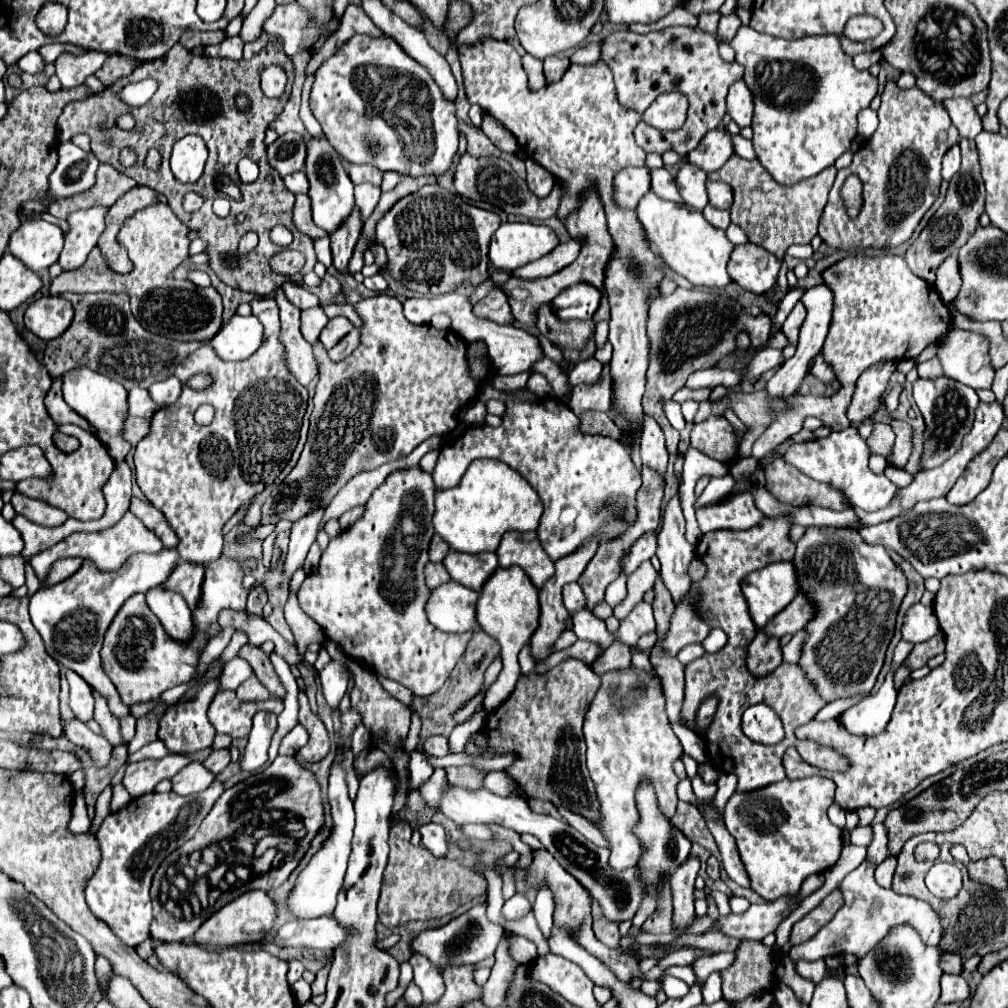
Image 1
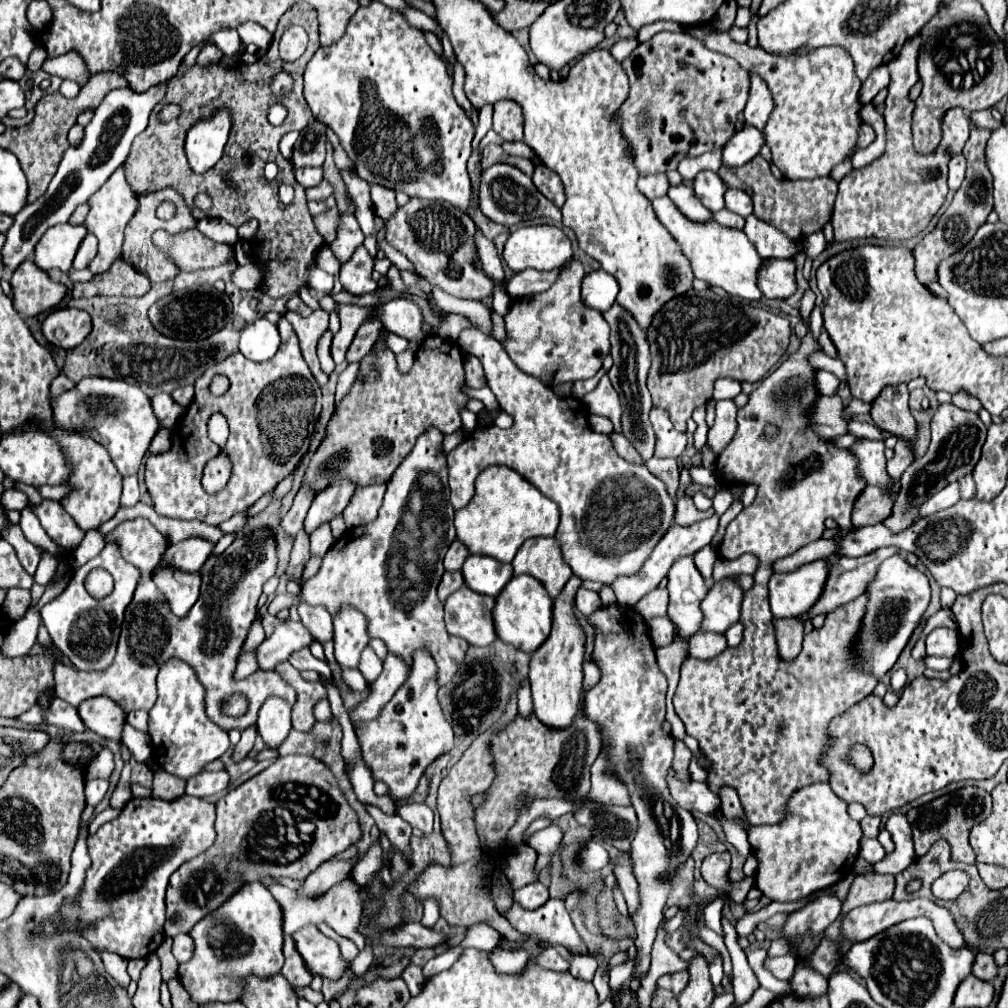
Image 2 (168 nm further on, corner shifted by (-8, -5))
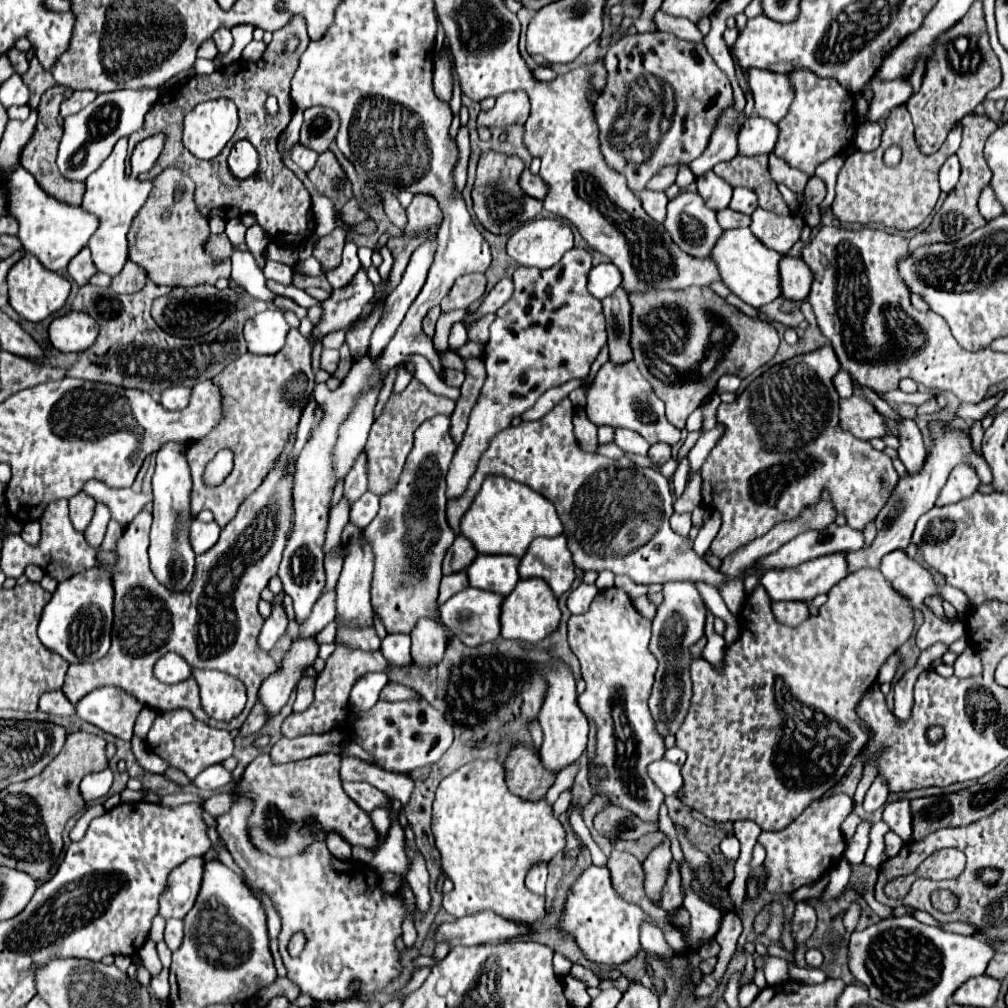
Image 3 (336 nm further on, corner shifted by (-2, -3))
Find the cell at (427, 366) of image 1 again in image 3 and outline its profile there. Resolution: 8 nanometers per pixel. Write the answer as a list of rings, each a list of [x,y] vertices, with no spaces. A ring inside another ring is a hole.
[[[420,382],[416,384],[408,384],[404,392],[396,394],[392,392],[382,414],[374,420],[372,430],[370,430],[370,438],[366,442],[366,456],[368,456],[368,490],[374,494],[386,494],[388,490],[394,488],[394,484],[398,482],[398,476],[402,472],[404,460],[408,456],[408,450],[412,448],[412,436],[414,430],[428,418],[436,416],[436,414],[446,414],[450,416],[454,412],[456,402],[446,398],[446,396],[436,396],[432,392],[428,392]]]

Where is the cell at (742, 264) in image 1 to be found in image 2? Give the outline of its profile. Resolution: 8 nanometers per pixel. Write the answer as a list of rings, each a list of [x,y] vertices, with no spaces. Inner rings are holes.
[[[772,258],[760,268],[760,290],[766,298],[790,298],[796,292],[796,264],[786,258]]]

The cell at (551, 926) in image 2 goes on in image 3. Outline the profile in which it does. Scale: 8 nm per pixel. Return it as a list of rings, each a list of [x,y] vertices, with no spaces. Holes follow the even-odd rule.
[[[474,760],[450,776],[446,776],[434,800],[432,832],[436,836],[436,846],[442,852],[442,868],[454,882],[452,892],[444,894],[444,910],[456,918],[472,916],[482,910],[494,910],[494,914],[512,920],[516,924],[534,926],[544,920],[546,906],[544,898],[528,892],[524,888],[524,876],[536,860],[552,860],[564,850],[564,826],[552,816],[552,806],[546,800],[526,802],[508,792],[504,782],[504,768],[498,760]]]

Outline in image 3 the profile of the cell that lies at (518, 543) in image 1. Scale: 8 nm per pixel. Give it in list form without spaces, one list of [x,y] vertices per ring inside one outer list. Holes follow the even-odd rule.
[[[564,536],[534,538],[518,566],[520,578],[542,578],[560,596],[574,582],[574,564]]]

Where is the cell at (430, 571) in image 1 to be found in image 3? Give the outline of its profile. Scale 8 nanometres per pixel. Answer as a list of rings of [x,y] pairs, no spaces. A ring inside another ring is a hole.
[[[460,570],[458,574],[448,574],[448,576],[444,576],[442,582],[440,582],[440,596],[438,596],[438,602],[444,604],[446,598],[454,596],[456,592],[464,590],[466,586],[468,586],[468,576],[466,576],[464,570]]]

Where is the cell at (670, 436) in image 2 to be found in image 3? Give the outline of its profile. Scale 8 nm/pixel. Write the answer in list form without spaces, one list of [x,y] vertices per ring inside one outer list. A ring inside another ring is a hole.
[[[606,362],[598,370],[598,374],[594,376],[592,386],[588,388],[588,394],[586,394],[586,412],[588,412],[588,418],[596,426],[600,426],[600,424],[608,424],[612,428],[626,426],[626,428],[638,432],[640,436],[644,436],[648,440],[648,444],[666,442],[666,444],[674,446],[680,442],[680,430],[674,428],[664,416],[664,402],[656,398],[650,384],[642,378],[642,374],[638,372],[634,362],[620,364],[620,366]]]

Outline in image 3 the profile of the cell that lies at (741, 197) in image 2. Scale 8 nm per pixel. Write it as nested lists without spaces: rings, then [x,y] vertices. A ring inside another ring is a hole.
[[[734,188],[734,194],[732,194],[732,200],[730,200],[730,208],[736,210],[736,212],[742,212],[742,214],[752,214],[758,206],[758,198],[752,190],[746,190],[746,188]]]

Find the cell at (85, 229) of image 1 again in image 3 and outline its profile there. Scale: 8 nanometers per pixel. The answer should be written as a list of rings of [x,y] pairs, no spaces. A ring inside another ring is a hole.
[[[126,138],[118,140],[112,154],[102,162],[102,166],[90,174],[90,178],[86,178],[86,194],[84,194],[84,202],[82,208],[86,212],[92,212],[94,216],[98,216],[100,226],[98,230],[92,234],[88,246],[92,250],[92,260],[98,268],[98,272],[116,276],[124,262],[128,260],[128,242],[126,242],[126,232],[130,228],[132,218],[136,216],[136,212],[142,208],[142,204],[146,202],[152,184],[150,182],[140,182],[138,178],[126,176],[124,174],[124,154],[126,154]]]

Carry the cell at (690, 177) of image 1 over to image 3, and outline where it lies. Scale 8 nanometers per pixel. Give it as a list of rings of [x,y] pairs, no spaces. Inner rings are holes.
[[[712,170],[710,174],[702,174],[702,178],[698,178],[696,184],[706,206],[710,206],[712,210],[722,210],[728,206],[732,198],[732,186],[724,182],[720,176],[716,176]]]

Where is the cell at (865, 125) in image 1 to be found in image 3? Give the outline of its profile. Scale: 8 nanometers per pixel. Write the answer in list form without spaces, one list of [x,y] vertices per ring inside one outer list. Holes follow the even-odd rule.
[[[862,122],[862,124],[856,128],[854,144],[858,146],[858,150],[870,152],[870,150],[878,148],[878,144],[880,144],[880,134],[882,134],[882,128],[880,128],[878,122]]]

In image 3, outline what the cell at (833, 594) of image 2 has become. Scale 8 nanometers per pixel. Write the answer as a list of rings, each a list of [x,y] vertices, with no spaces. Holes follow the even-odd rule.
[[[932,420],[930,422],[930,440],[932,440],[932,448],[930,448],[930,452],[928,452],[928,456],[924,460],[922,470],[918,474],[902,476],[898,480],[898,486],[890,494],[890,502],[886,502],[886,506],[878,512],[878,518],[876,518],[876,526],[878,526],[876,528],[876,538],[870,544],[870,548],[846,554],[848,574],[858,572],[862,568],[878,568],[880,566],[880,558],[884,554],[888,554],[892,550],[904,550],[910,544],[910,536],[912,536],[916,520],[934,506],[934,502],[936,502],[942,486],[946,484],[950,472],[958,464],[970,464],[978,472],[980,482],[982,484],[990,484],[990,480],[992,480],[990,468],[988,468],[986,460],[974,450],[970,434],[966,430],[952,428],[952,424],[944,422],[944,420]]]

